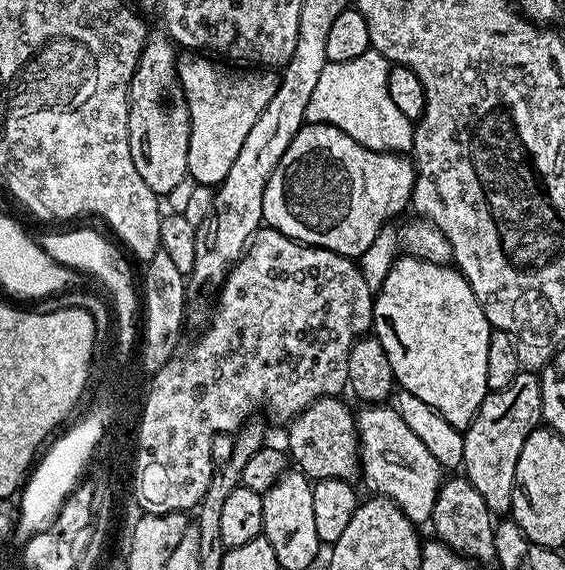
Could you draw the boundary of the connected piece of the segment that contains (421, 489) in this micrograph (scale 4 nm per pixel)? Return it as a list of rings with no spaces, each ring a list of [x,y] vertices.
[[[369,404],[365,410],[357,410],[357,444],[359,447],[359,474],[365,477],[365,486],[374,495],[382,498],[390,498],[396,506],[402,510],[414,524],[428,523],[433,517],[435,508],[435,496],[439,496],[439,488],[443,481],[443,467],[431,452],[427,452],[427,447],[421,443],[419,436],[403,424],[399,412],[389,404]]]

